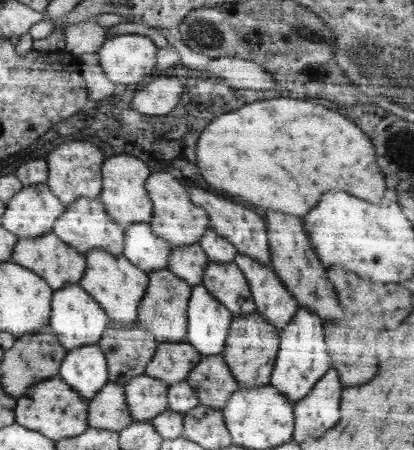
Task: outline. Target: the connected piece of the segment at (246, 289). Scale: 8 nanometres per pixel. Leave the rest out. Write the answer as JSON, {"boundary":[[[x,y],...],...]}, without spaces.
{"boundary":[[[209,262],[202,284],[232,312],[234,320],[255,312],[256,304],[248,279],[235,262]]]}

